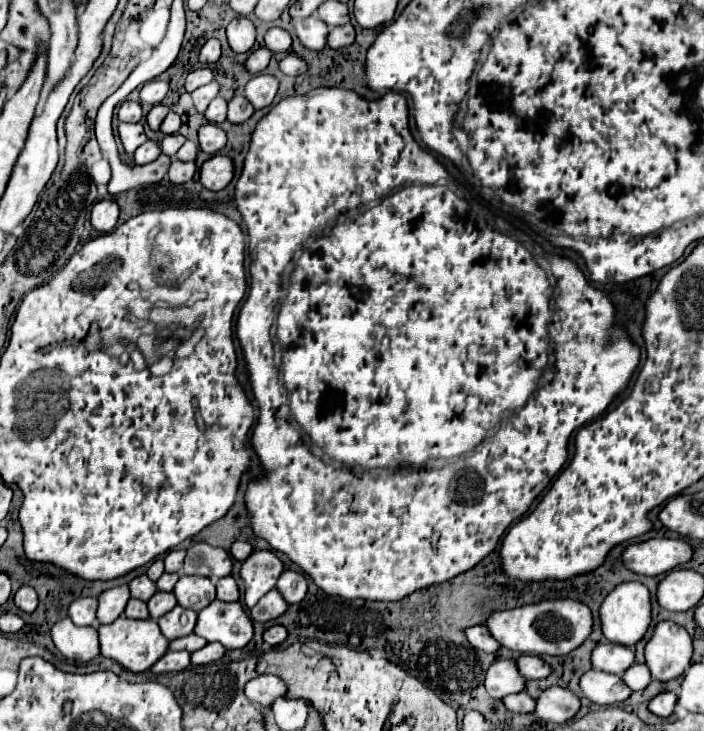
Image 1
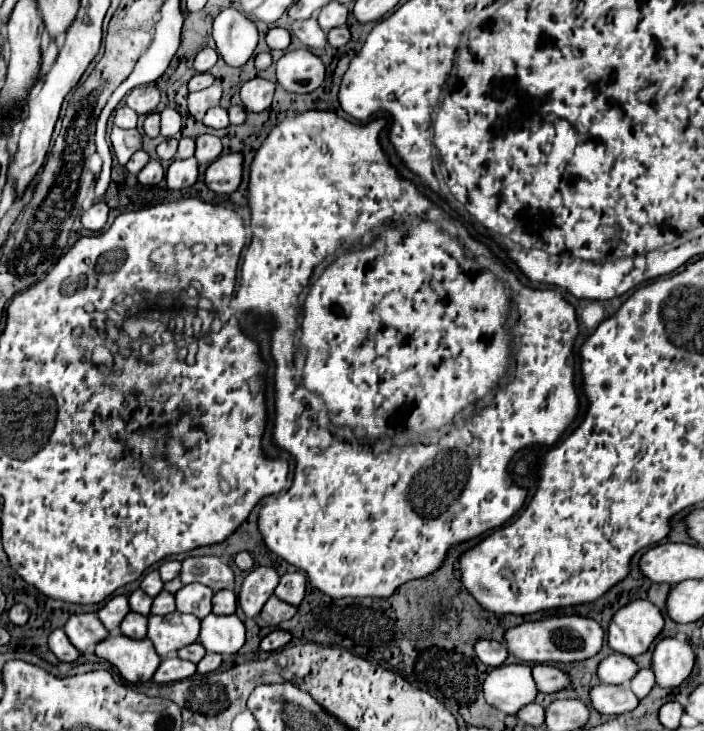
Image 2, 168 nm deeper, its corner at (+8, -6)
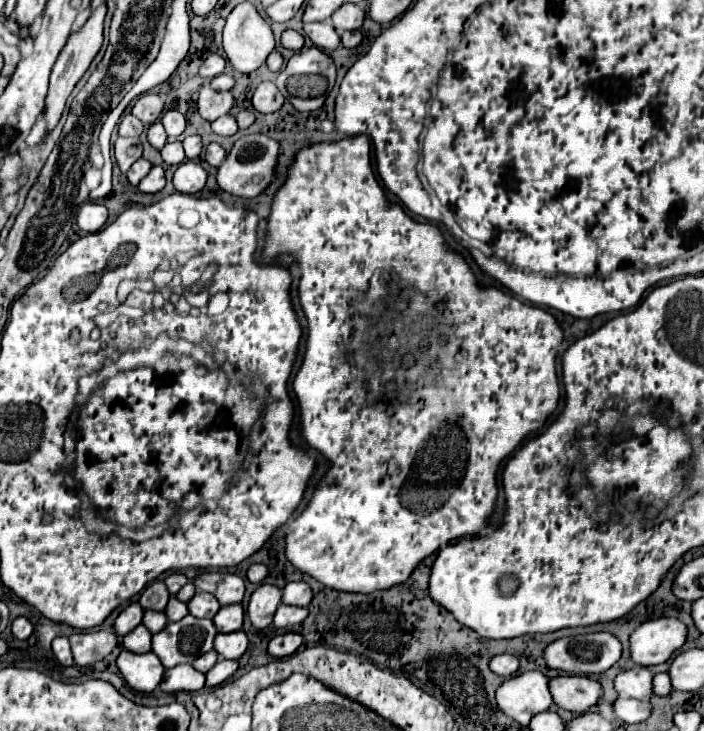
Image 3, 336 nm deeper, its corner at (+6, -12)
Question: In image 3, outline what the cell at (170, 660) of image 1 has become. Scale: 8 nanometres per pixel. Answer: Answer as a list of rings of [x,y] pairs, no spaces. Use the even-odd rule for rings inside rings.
[[[188,664],[166,670],[160,682],[160,688],[164,692],[180,692],[180,690],[194,692],[194,690],[202,690],[204,686],[206,686],[206,676]]]

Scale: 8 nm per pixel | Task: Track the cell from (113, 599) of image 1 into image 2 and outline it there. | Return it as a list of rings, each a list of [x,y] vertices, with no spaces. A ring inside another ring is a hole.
[[[114,596],[114,598],[110,598],[110,600],[98,610],[98,618],[100,618],[100,622],[104,624],[104,628],[114,634],[114,632],[118,632],[120,622],[124,620],[124,616],[126,616],[128,612],[130,612],[128,598],[126,598],[126,596]]]

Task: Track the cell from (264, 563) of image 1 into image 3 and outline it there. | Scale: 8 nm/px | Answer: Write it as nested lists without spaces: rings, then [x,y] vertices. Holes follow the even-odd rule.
[[[262,584],[250,598],[250,604],[248,604],[248,618],[252,622],[254,628],[258,630],[264,630],[272,624],[272,616],[278,608],[282,600],[282,594],[276,586],[272,584]]]

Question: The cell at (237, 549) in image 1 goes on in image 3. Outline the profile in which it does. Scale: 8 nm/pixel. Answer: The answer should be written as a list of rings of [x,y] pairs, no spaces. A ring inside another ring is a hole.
[[[252,564],[248,570],[248,580],[254,584],[262,584],[268,576],[268,568],[264,564]]]

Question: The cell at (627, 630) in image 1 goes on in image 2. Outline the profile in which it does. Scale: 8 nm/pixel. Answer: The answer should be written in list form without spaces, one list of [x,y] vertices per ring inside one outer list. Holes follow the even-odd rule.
[[[632,600],[618,608],[608,624],[606,642],[614,652],[626,656],[644,654],[662,632],[664,616],[648,600]]]

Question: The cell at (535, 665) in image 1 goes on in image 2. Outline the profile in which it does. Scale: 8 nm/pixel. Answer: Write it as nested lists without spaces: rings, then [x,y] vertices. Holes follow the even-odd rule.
[[[534,664],[532,666],[532,678],[536,682],[536,688],[540,692],[546,692],[546,694],[568,688],[568,684],[570,684],[568,674],[564,674],[562,670],[558,670],[554,666],[548,666],[548,664]]]

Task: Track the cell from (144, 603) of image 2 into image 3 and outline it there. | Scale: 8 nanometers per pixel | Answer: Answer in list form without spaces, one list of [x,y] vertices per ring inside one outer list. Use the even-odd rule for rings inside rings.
[[[146,610],[146,612],[144,612],[144,620],[142,620],[142,624],[144,624],[152,634],[156,634],[156,632],[162,632],[162,630],[166,628],[168,618],[166,618],[166,614],[164,614],[164,612]]]

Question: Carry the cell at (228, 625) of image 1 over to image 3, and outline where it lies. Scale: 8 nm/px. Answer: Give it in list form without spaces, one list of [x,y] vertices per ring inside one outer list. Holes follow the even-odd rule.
[[[234,632],[234,634],[218,634],[218,640],[214,640],[214,650],[220,652],[222,658],[230,658],[230,660],[238,660],[248,646],[248,638],[246,634]]]

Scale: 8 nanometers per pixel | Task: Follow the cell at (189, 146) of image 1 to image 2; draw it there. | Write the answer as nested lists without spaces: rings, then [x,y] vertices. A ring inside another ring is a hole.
[[[180,138],[176,158],[192,158],[194,156],[194,140],[192,138]]]

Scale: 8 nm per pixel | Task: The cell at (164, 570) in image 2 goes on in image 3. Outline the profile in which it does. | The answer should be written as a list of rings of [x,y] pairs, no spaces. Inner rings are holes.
[[[174,572],[174,574],[170,574],[170,576],[164,580],[164,584],[166,584],[166,588],[168,588],[168,592],[170,592],[172,596],[176,596],[178,590],[180,590],[186,582],[188,582],[188,578],[186,578],[184,574],[180,574],[180,572]]]

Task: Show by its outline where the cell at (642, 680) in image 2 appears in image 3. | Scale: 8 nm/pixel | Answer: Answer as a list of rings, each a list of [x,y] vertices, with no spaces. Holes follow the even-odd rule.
[[[656,674],[654,676],[654,692],[658,696],[668,696],[672,692],[672,682],[668,674]]]

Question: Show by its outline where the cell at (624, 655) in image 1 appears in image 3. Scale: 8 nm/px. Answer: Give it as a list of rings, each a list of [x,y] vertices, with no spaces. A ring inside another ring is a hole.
[[[636,666],[632,670],[620,672],[616,676],[616,680],[614,680],[614,686],[616,686],[616,690],[618,690],[618,694],[622,698],[644,700],[644,698],[652,698],[654,696],[652,678],[654,678],[654,674],[648,668]]]

